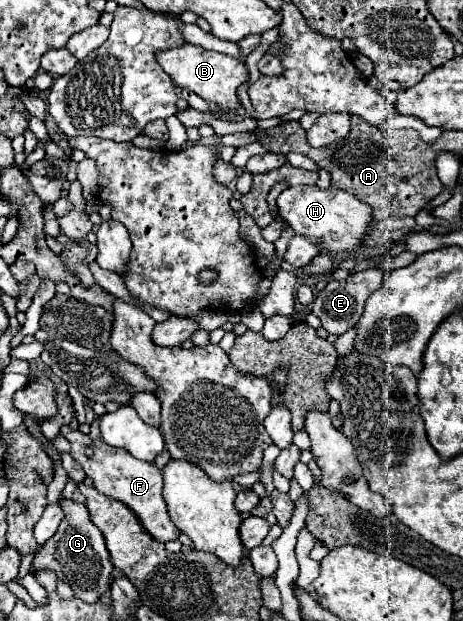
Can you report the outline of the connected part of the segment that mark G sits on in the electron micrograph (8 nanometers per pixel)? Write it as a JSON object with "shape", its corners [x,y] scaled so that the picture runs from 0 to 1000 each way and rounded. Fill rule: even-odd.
{"shape":[[[136,807],[132,816],[140,823],[140,836],[132,839],[127,855],[80,887],[71,900],[71,916],[119,919],[127,936],[140,936],[158,945],[162,961],[171,961],[184,971],[210,971],[240,948],[240,939],[244,939],[248,913],[240,907],[235,887],[227,881],[218,855],[197,842],[192,826],[179,813],[158,807]]]}

